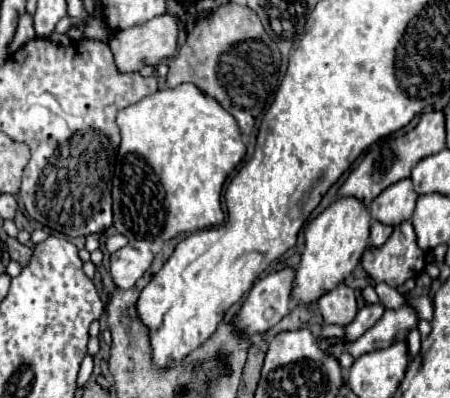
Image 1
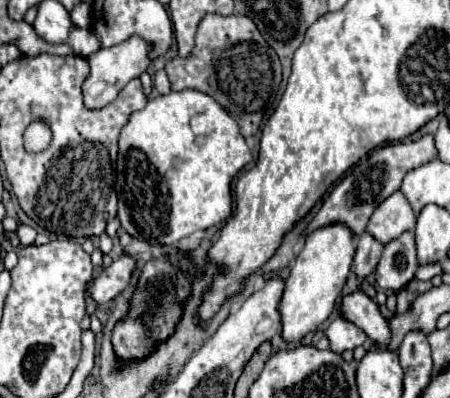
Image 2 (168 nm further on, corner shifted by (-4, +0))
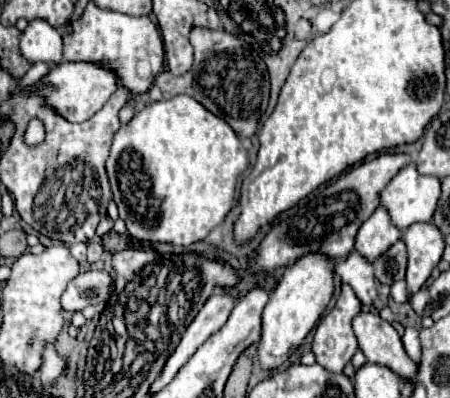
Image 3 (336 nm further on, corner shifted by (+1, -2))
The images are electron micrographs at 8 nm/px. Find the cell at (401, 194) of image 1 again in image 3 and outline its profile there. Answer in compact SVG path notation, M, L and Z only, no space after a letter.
M378 207L370 219L366 219L356 235L354 249L368 261L374 263L382 253L386 253L398 239L402 231L390 223L390 217L384 207Z

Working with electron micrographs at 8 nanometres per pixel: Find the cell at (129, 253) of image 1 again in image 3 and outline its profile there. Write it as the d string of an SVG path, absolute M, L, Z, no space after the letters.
M92 269L92 271L80 273L68 283L66 291L62 293L60 307L64 311L74 313L74 311L82 311L88 305L104 303L110 295L110 285L112 285L112 279L106 271Z

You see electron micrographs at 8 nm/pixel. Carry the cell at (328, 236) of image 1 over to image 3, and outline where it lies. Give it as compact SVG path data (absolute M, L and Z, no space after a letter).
M308 253L300 257L294 265L286 267L278 287L270 293L270 301L262 313L262 337L258 343L258 367L262 371L272 371L280 367L312 331L320 315L334 293L334 269L328 257L320 253Z

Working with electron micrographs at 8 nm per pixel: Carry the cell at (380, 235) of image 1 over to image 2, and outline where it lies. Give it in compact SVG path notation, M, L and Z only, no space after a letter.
M363 233L357 239L357 253L355 253L355 273L359 277L367 277L379 263L383 251L383 243L375 241L375 237L371 237L371 233Z

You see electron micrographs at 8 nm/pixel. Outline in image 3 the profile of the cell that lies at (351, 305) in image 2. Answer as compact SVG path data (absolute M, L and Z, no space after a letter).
M360 313L354 319L354 333L358 337L358 347L366 355L368 363L388 367L404 381L416 379L418 365L406 355L402 339L390 323L378 315Z

